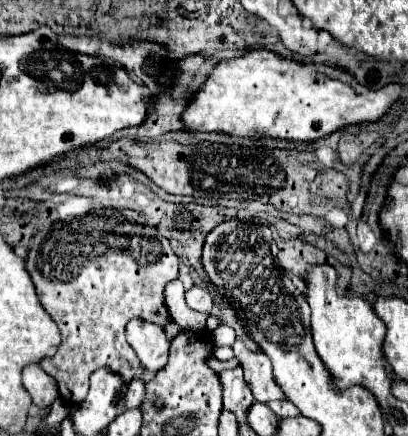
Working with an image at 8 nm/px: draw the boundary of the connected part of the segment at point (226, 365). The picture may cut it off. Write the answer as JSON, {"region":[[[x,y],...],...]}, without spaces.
{"region":[[[210,357],[210,359],[208,359],[208,365],[210,365],[214,371],[224,371],[224,369],[234,369],[234,367],[238,367],[240,361],[238,361],[236,357],[230,359],[230,361],[218,361],[216,357]]]}

